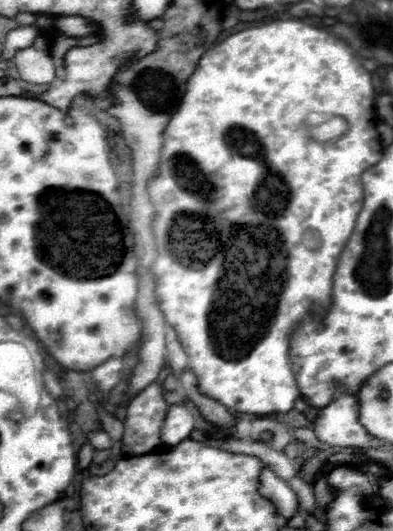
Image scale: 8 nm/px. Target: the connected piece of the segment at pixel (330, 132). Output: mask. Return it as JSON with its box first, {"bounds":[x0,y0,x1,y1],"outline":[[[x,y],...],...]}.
{"bounds":[310,116,348,142],"outline":[[[332,116],[330,120],[318,126],[310,126],[310,134],[312,138],[316,138],[316,142],[330,142],[334,138],[340,138],[340,134],[344,134],[346,130],[348,130],[348,124],[340,116]]]}

